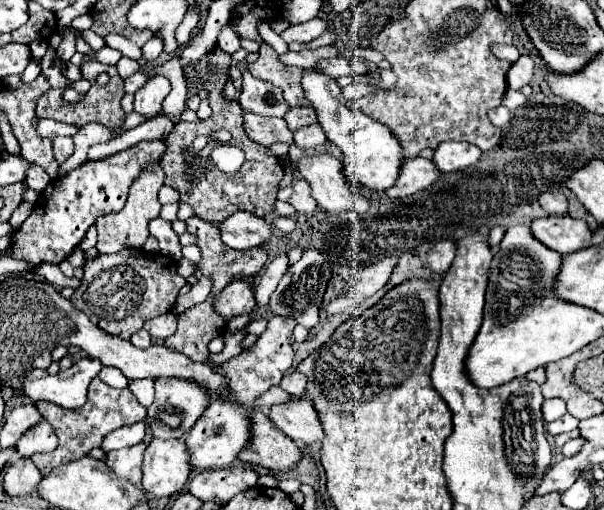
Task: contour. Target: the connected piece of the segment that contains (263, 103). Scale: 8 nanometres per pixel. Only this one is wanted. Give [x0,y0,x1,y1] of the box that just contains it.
[241,73,283,117]

